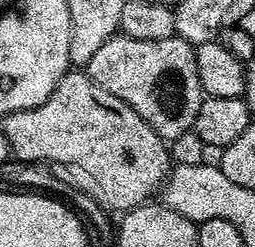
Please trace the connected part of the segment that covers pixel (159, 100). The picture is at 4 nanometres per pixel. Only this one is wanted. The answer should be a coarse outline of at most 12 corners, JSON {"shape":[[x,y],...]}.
{"shape":[[116,33],[85,70],[163,140],[194,128],[195,47]]}

